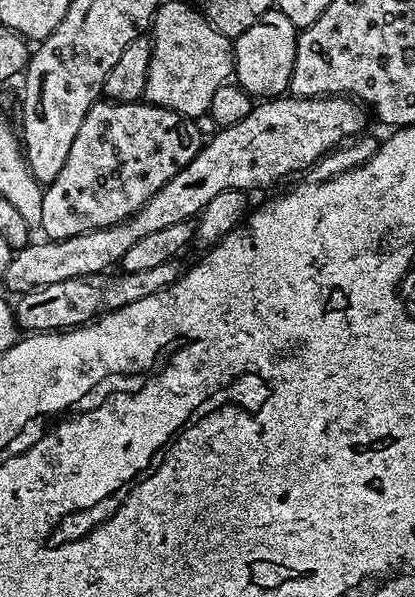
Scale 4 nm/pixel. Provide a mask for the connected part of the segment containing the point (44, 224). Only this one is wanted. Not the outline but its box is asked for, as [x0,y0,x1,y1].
[39,100,202,240]

